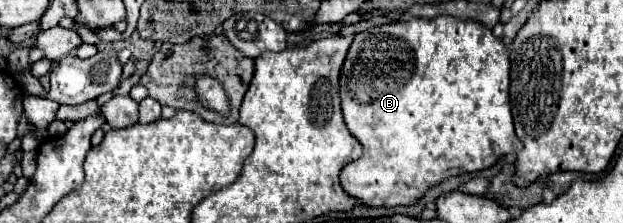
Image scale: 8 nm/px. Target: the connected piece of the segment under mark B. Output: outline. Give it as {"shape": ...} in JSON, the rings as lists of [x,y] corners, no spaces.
{"shape":[[[412,17],[408,21],[400,23],[388,23],[388,25],[376,25],[368,31],[356,33],[354,41],[346,53],[342,71],[340,71],[340,101],[342,101],[342,115],[344,123],[350,129],[350,133],[360,141],[362,145],[362,157],[358,161],[348,163],[340,173],[340,183],[346,189],[350,197],[356,197],[362,205],[368,207],[398,207],[398,205],[414,205],[418,203],[426,191],[438,183],[442,183],[448,177],[462,175],[462,173],[474,173],[492,167],[500,157],[508,155],[510,151],[520,151],[522,141],[514,133],[512,113],[510,113],[510,97],[508,97],[508,85],[510,85],[510,59],[504,43],[492,35],[492,31],[476,21],[460,21],[456,17]]]}

